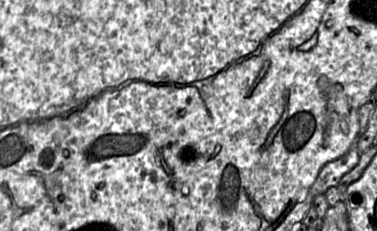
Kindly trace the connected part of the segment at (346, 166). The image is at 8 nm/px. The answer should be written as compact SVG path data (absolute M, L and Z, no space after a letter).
M353 146L343 156L328 162L321 168L307 193L314 198L331 187L337 187L341 178L358 164L359 159L360 153Z

